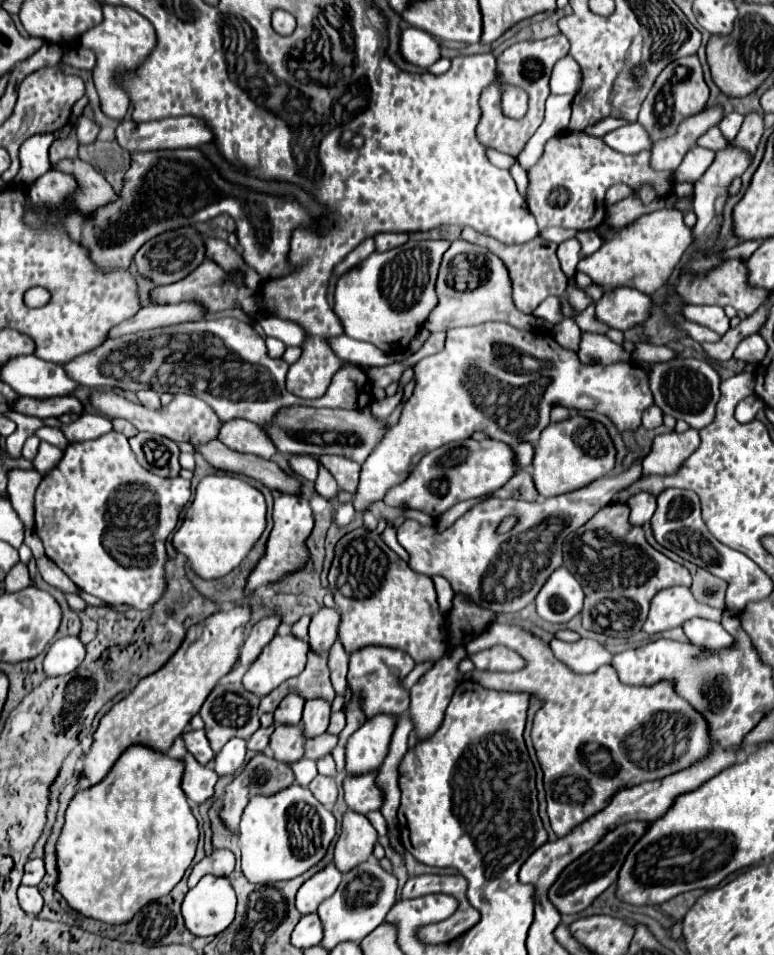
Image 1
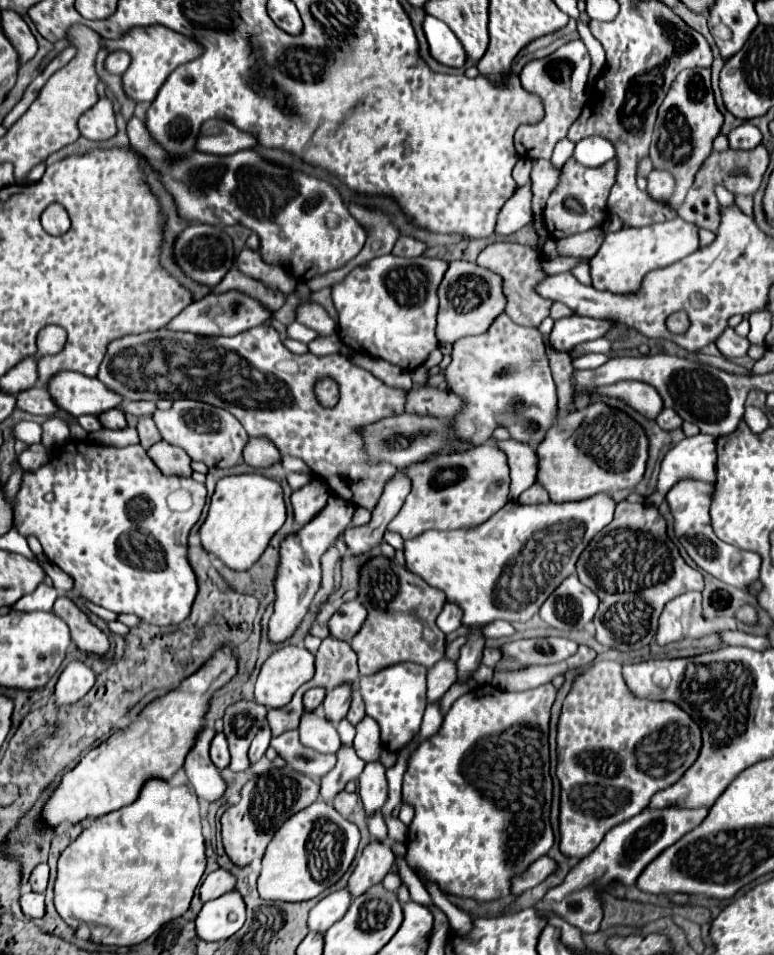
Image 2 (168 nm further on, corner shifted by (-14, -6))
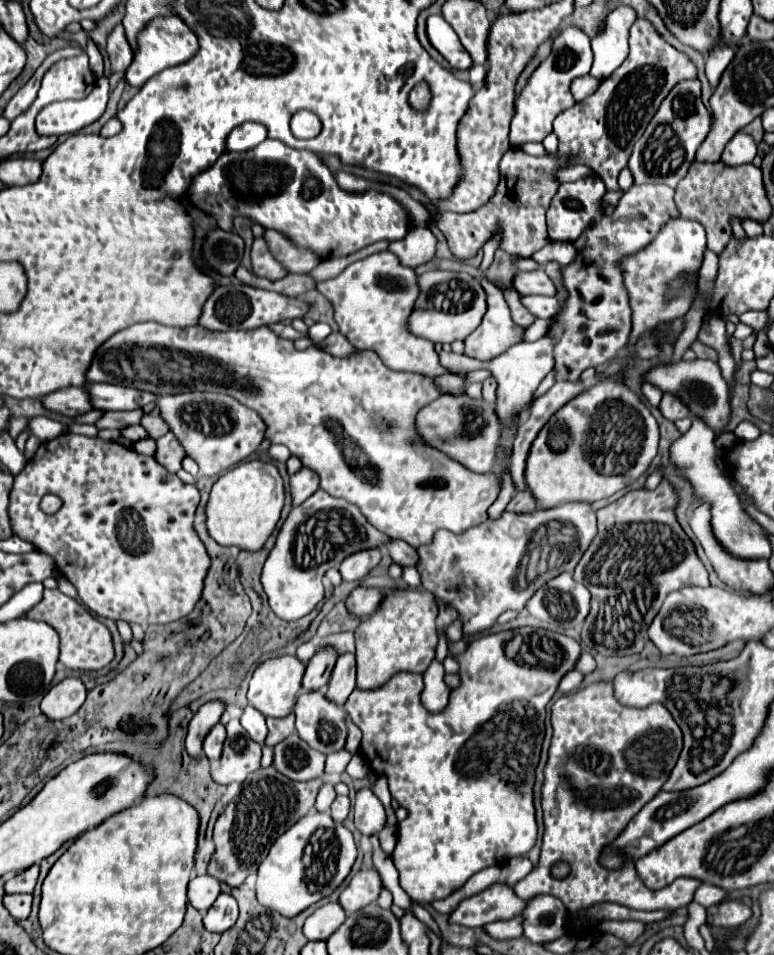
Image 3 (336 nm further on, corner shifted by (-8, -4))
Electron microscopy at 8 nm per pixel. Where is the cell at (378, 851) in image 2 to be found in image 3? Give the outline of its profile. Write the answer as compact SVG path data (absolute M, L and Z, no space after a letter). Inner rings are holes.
M364 867L358 871L358 875L352 877L350 885L340 893L338 903L346 913L356 913L366 905L374 903L380 895L380 889L382 889L382 881L378 871Z

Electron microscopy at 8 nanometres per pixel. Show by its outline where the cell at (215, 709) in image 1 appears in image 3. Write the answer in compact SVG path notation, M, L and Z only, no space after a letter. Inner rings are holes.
M232 719L226 729L228 737L224 741L220 767L212 769L212 779L218 785L244 783L250 773L260 769L260 745L244 733L238 719Z

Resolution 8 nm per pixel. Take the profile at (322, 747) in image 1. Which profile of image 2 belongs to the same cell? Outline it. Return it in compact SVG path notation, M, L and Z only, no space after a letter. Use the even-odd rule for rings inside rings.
M286 731L278 737L272 737L270 745L278 751L280 757L286 759L286 763L304 775L310 775L312 779L324 777L328 771L334 769L336 755L324 755L310 751L298 743L298 731Z

